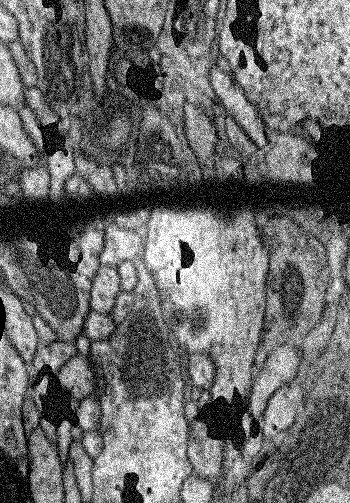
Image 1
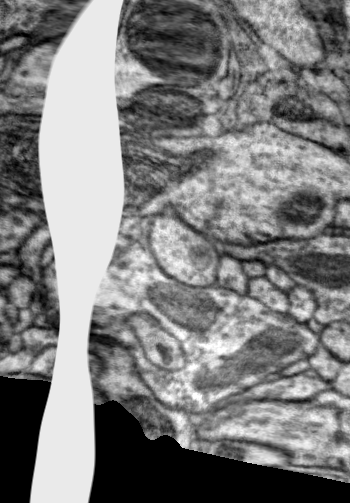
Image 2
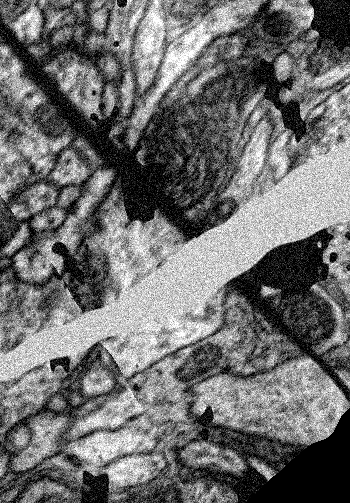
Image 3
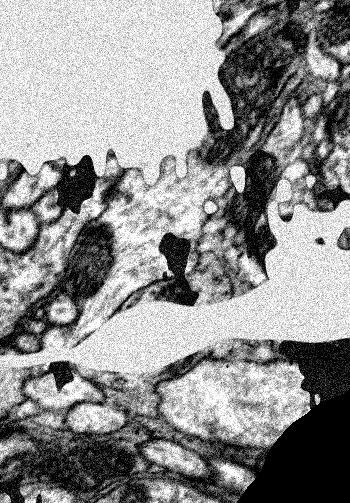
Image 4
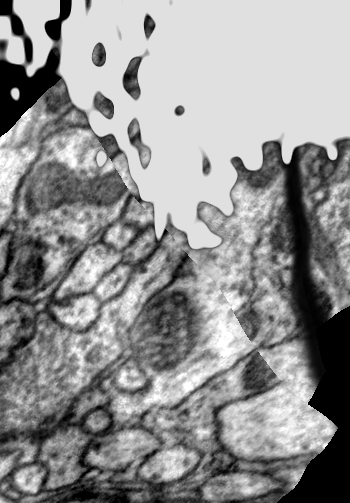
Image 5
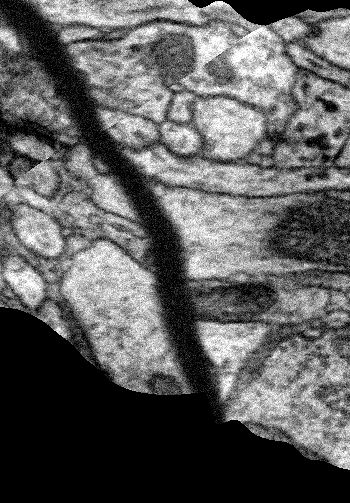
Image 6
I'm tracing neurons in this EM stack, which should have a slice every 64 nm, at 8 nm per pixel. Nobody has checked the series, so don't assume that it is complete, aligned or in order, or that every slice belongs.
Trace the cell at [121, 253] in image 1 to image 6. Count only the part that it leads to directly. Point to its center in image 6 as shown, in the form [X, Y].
[183, 102]

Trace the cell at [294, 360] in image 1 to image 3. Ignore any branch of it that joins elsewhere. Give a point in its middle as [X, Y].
[104, 446]

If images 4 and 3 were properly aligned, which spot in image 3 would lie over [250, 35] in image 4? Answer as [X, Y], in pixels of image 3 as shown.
[207, 66]

